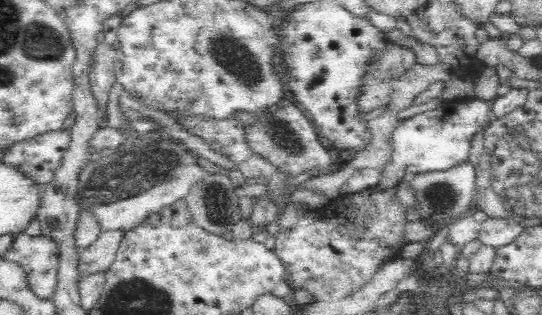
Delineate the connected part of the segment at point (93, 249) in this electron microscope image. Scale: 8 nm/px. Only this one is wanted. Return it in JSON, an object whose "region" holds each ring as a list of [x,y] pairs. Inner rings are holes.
{"region":[[[117,231],[99,233],[95,242],[91,242],[85,248],[79,247],[77,268],[81,278],[106,270],[111,266],[123,233]]]}

